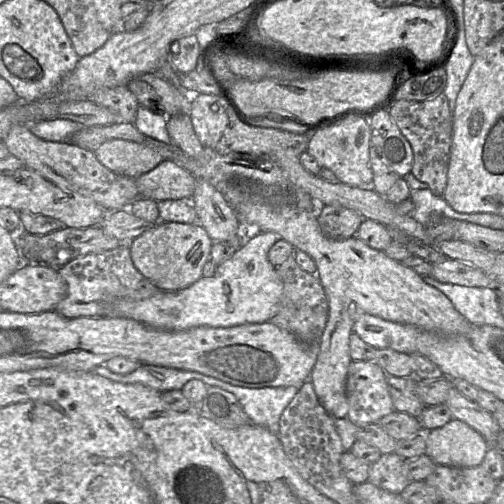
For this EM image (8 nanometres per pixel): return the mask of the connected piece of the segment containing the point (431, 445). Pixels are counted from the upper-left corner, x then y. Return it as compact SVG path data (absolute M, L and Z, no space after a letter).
M457 419L425 432L425 438L426 455L437 465L479 466L490 447L484 436Z

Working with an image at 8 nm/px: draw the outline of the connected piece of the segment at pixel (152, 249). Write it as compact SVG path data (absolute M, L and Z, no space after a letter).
M159 222L127 245L133 265L146 279L162 291L178 291L202 277L212 244L207 231L198 222Z

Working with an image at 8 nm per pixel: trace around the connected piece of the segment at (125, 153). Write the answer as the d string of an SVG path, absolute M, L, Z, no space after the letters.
M125 139L102 143L94 150L94 155L111 172L130 178L151 171L164 160L154 149Z

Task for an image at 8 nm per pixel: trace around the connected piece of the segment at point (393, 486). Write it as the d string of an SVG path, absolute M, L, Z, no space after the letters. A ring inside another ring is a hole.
M395 452L382 454L378 460L371 464L367 482L400 494L411 482L405 473L405 458Z

